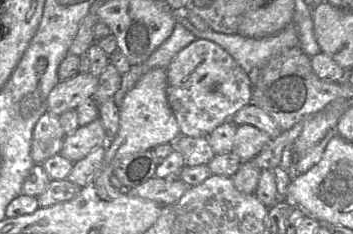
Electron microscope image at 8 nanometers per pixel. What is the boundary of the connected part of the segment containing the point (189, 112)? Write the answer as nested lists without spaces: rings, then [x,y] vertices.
[[[196,39],[166,69],[167,99],[181,135],[207,137],[217,126],[251,104],[252,84],[232,56],[212,41]]]

